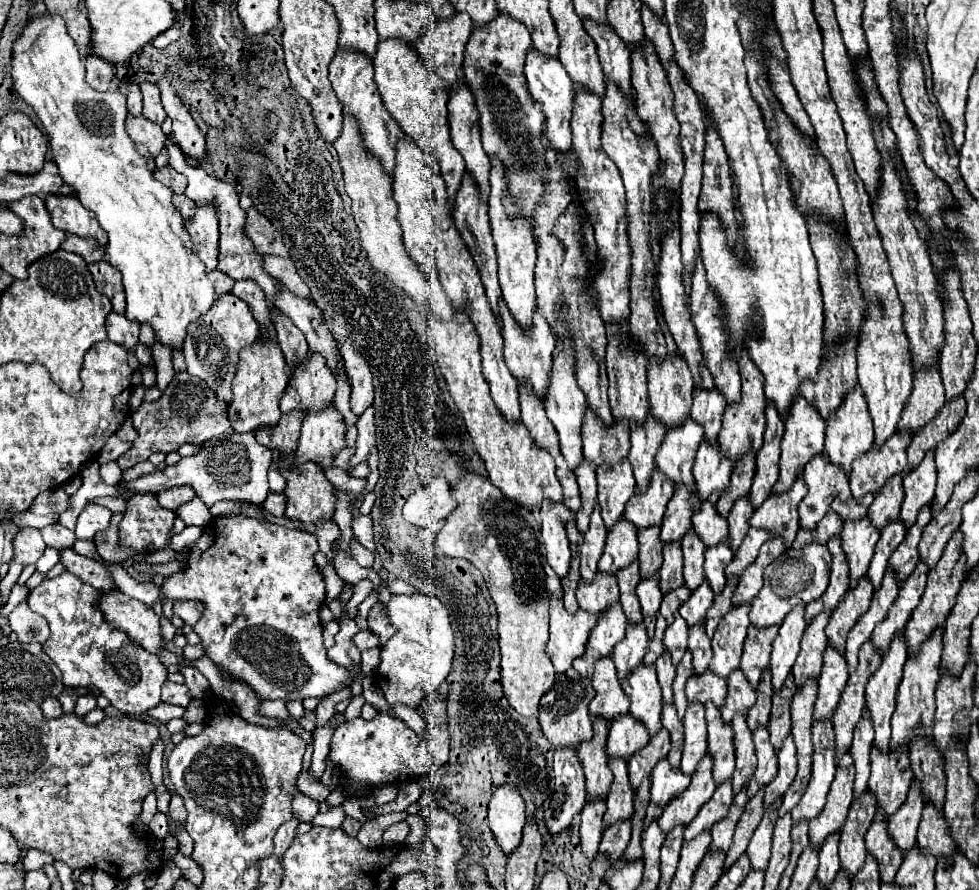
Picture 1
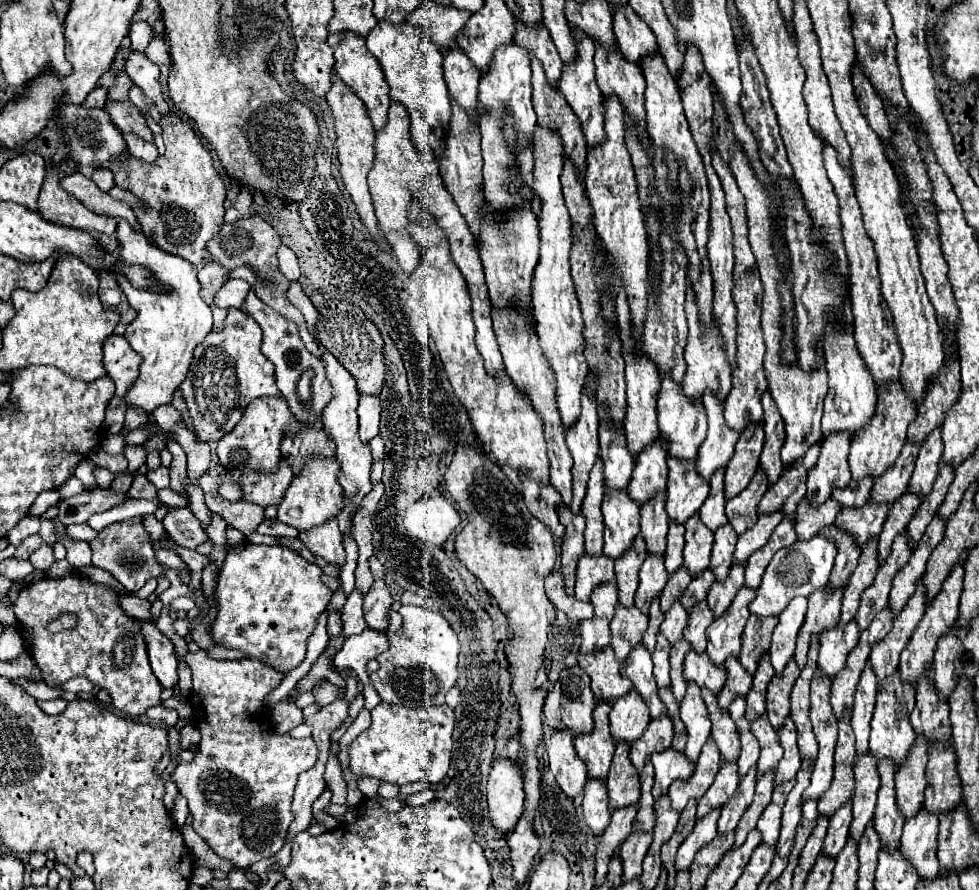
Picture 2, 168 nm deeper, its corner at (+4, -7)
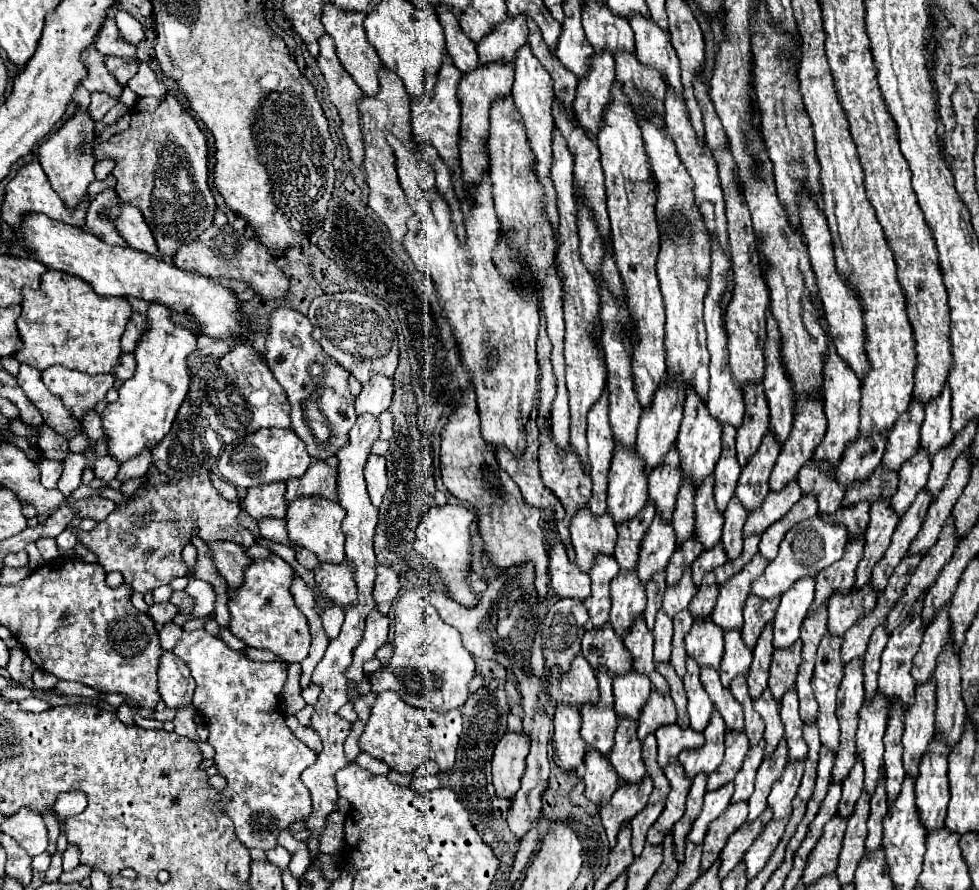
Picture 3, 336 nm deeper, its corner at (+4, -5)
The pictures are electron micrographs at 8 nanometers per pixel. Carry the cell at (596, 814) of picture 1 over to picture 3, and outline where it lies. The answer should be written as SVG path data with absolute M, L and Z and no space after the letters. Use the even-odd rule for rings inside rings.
M587 750L585 754L585 796L595 802L597 806L601 800L609 800L611 794L617 790L617 774L611 766L609 758L605 754L599 754L599 750Z

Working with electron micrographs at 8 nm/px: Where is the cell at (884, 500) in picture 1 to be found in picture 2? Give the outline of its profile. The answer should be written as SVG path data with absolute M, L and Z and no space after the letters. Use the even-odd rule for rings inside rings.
M907 442L903 446L897 462L889 468L889 472L885 472L879 480L873 482L871 502L895 504L895 500L899 500L899 496L903 496L907 492L907 484L913 474L913 468L915 468L917 452L919 452L919 448L911 442Z

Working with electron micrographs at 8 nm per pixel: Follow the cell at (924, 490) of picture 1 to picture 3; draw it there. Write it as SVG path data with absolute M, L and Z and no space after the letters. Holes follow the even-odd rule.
M943 386L939 398L933 398L925 406L925 422L921 426L921 446L933 456L943 446L951 444L951 390Z

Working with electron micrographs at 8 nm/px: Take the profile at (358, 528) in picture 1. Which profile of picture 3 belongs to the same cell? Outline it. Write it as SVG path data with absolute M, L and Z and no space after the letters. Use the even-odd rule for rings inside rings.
M377 564L377 578L375 578L375 588L373 588L373 598L375 598L375 604L377 604L377 610L381 614L389 614L389 608L399 592L399 578L397 574L387 568L387 566L379 566Z

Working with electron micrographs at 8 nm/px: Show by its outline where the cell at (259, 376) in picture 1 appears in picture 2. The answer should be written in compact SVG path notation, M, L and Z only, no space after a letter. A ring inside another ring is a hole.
M261 396L259 400L253 400L251 404L247 404L239 424L227 432L227 436L223 436L219 440L217 446L217 456L219 456L219 464L221 466L237 466L243 470L263 470L263 472L275 472L277 462L279 462L279 444L285 432L297 432L299 430L299 422L295 420L295 416L291 416L291 412L287 410L287 400L283 400L283 396L275 398L275 396Z

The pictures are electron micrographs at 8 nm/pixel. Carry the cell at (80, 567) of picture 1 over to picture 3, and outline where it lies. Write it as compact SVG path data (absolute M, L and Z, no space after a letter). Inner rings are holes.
M167 602L167 604L153 604L153 606L151 606L149 616L153 618L153 622L165 624L165 622L171 622L179 612L181 612L181 608L179 608L179 606L175 606L175 604Z

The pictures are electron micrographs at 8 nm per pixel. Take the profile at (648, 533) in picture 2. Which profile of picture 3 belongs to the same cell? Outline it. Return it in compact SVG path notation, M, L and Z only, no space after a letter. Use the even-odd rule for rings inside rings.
M673 444L671 450L665 454L665 460L649 474L649 500L657 506L657 512L661 512L665 520L671 520L671 514L675 510L681 476L683 474L679 472L679 452Z

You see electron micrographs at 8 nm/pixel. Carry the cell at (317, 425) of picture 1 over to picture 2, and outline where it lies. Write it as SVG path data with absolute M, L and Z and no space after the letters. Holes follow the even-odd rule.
M307 456L301 472L293 476L291 486L287 488L287 492L279 504L277 518L297 530L307 530L311 526L323 524L329 518L335 518L337 512L341 510L341 500L343 500L343 488L339 488L337 474L339 474L337 456L329 456L329 458Z

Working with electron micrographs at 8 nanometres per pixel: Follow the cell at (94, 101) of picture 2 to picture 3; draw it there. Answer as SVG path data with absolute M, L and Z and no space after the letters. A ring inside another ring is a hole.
M93 92L93 94L91 94L91 106L89 106L91 118L93 118L95 122L103 120L103 116L105 116L117 102L119 102L119 100L117 100L117 98L111 98L109 94Z

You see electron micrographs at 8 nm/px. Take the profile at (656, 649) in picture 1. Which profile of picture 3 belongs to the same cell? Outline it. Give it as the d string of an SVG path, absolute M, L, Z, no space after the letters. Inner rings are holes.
M661 570L659 574L655 574L655 578L651 578L651 582L645 586L647 590L647 608L645 608L645 620L647 626L651 628L655 622L655 614L661 608L661 596L665 592L665 572Z

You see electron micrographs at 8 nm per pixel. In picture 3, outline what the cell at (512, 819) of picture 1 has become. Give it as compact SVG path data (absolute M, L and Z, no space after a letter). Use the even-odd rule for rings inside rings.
M505 732L493 754L493 786L499 798L513 798L521 786L529 736L525 732Z

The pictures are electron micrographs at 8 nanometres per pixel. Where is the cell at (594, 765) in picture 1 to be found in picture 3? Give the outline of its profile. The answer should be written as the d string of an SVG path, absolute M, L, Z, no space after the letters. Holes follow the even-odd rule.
M597 670L599 680L599 702L595 706L581 706L581 738L587 746L597 748L601 754L607 754L613 746L613 734L617 728L617 714L613 710L613 690L611 676L607 670Z

